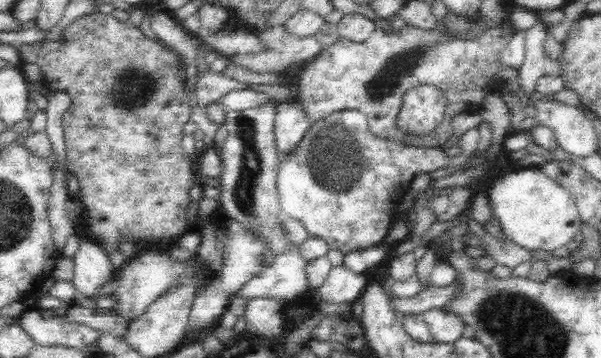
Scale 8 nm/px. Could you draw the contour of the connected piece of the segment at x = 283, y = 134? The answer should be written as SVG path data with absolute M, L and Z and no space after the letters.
M285 100L276 104L274 134L280 161L293 152L304 139L311 121L295 101Z

